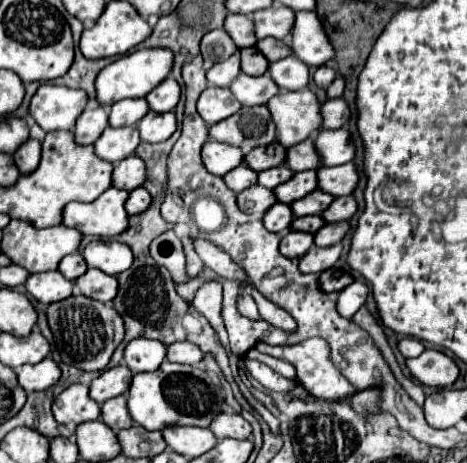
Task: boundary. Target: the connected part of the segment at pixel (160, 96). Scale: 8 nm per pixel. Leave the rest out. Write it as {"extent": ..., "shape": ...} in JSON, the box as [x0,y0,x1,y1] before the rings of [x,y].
{"extent":[146,76,180,112],"shape":[[[166,76],[162,80],[162,84],[158,84],[148,96],[146,102],[150,106],[150,110],[154,112],[168,112],[174,110],[174,106],[180,100],[180,86],[172,76]]]}

